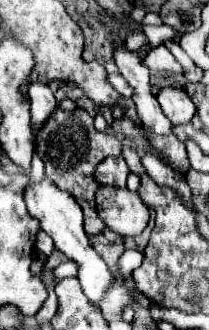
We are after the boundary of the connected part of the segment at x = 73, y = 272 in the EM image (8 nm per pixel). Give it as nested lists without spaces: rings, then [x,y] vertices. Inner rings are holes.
[[[67,260],[67,262],[61,262],[61,264],[55,268],[55,272],[53,272],[55,286],[57,286],[57,284],[59,284],[59,280],[61,280],[61,278],[65,278],[65,276],[77,276],[77,266],[75,266],[75,262]]]

